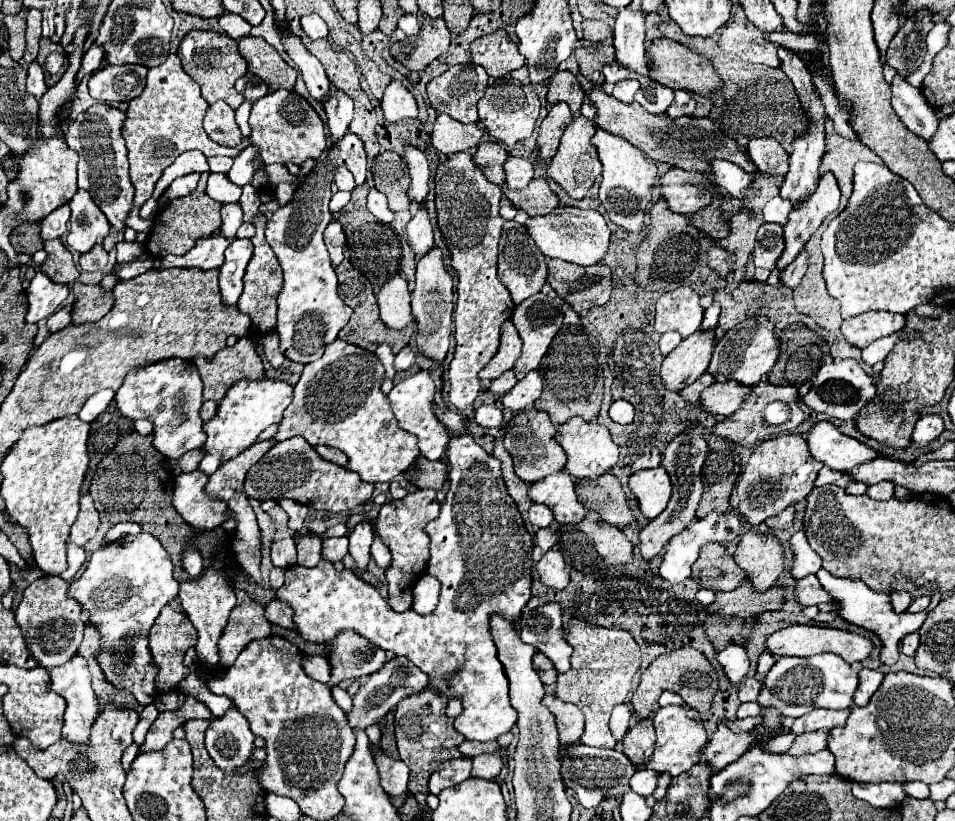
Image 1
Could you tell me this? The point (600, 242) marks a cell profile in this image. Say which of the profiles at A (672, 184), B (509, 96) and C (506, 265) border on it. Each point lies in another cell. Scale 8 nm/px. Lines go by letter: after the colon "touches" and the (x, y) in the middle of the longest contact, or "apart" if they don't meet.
A: apart
B: apart
C: touches (533, 241)

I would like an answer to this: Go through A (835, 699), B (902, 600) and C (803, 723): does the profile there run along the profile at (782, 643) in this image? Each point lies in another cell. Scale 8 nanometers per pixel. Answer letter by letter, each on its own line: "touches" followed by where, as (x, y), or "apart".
A: touches (819, 653)
B: apart
C: apart

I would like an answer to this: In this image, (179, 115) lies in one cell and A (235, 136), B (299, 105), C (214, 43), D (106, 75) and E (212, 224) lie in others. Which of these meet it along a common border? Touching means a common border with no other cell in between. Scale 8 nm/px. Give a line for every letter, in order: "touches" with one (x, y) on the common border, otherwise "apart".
A: touches (211, 138)
B: touches (243, 149)
C: touches (192, 79)
D: touches (143, 87)
E: touches (151, 227)

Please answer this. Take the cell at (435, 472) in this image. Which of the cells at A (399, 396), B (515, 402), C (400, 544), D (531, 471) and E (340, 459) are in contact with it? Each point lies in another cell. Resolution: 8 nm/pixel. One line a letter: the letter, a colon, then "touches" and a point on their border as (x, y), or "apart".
A: touches (431, 460)
B: apart
C: touches (426, 488)
D: apart
E: apart

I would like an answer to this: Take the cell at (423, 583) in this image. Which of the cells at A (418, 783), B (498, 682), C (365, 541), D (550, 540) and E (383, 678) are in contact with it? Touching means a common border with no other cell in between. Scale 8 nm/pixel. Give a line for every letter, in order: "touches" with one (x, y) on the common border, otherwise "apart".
A: apart
B: touches (438, 596)
C: apart
D: apart
E: apart

